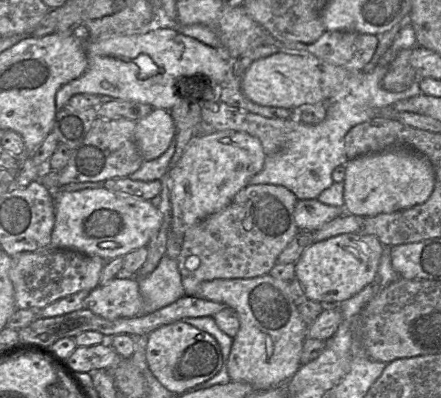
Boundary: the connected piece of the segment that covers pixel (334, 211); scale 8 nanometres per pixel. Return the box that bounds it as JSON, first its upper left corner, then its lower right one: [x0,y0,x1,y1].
[294,199,347,232]

